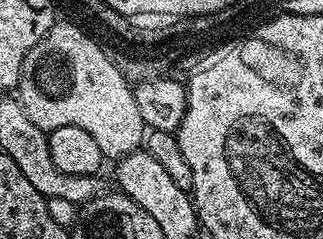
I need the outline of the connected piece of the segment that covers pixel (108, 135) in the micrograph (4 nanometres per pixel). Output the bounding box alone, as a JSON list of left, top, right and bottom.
[18,24,146,159]

